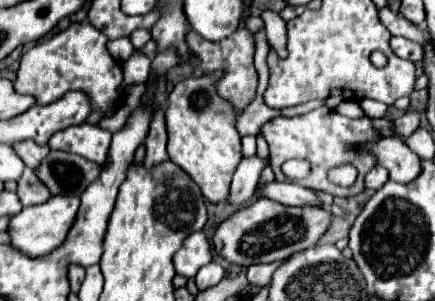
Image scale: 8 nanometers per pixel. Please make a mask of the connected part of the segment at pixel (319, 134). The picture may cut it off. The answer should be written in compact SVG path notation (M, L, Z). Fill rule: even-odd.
M319 107L307 115L299 115L299 117L275 117L271 121L267 121L261 129L261 133L265 135L267 143L269 143L269 155L271 155L271 169L275 173L275 181L287 181L287 177L281 173L281 165L287 159L307 159L311 161L311 175L303 181L297 181L299 185L307 187L307 189L317 189L317 191L325 191L337 197L353 197L359 195L365 189L365 175L369 173L371 167L375 167L377 157L367 149L367 143L373 143L375 137L379 139L381 133L371 125L369 117L361 117L361 119L349 119L339 115L333 109L327 107ZM351 164L357 167L359 171L359 181L355 181L353 187L345 188L333 185L327 181L327 169L333 165Z

